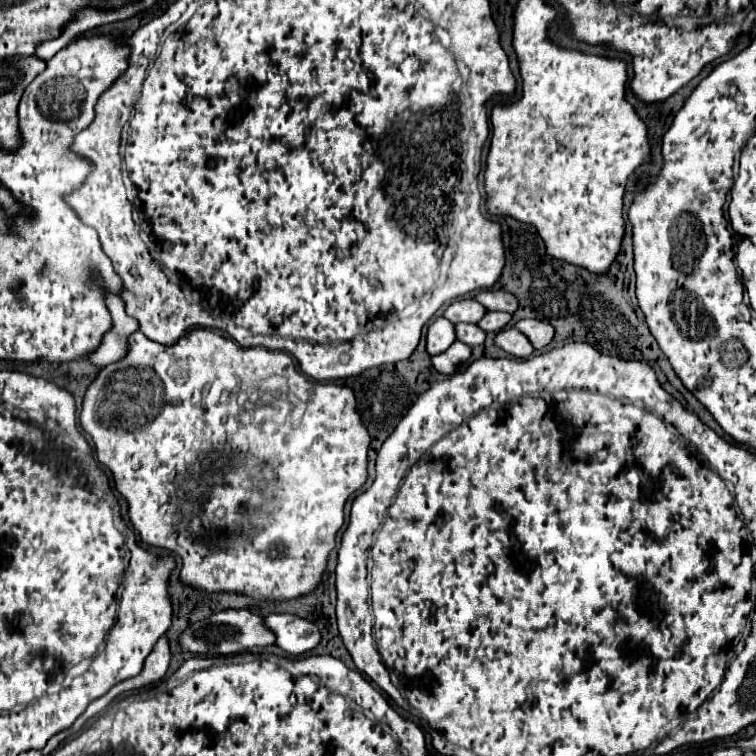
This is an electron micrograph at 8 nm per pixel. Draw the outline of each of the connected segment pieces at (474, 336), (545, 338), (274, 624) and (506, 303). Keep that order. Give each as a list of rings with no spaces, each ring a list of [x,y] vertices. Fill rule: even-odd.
[[[457,323],[455,325],[455,335],[461,343],[475,347],[485,341],[485,331],[481,331],[477,325],[467,325],[467,323]]]
[[[521,319],[515,323],[515,329],[527,335],[527,339],[535,349],[543,349],[553,339],[555,333],[555,329],[547,321],[539,321],[539,319]]]
[[[267,615],[263,625],[275,635],[275,645],[289,655],[303,655],[319,641],[319,629],[297,615]]]
[[[487,289],[475,295],[475,301],[479,301],[487,311],[505,311],[513,313],[517,309],[517,299],[507,293],[507,291],[497,291],[497,289]]]

